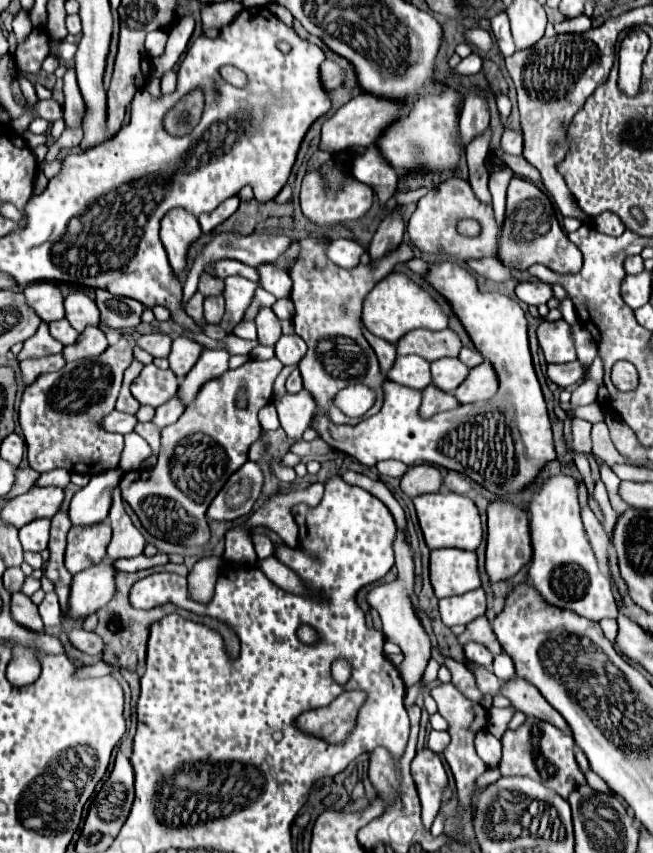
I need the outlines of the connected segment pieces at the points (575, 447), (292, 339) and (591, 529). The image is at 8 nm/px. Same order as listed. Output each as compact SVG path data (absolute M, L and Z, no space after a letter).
M584 419L572 421L572 451L586 453L586 455L590 453L590 449L592 449L590 429L592 429L592 423L588 423Z
M282 335L278 339L274 351L276 351L276 357L284 365L296 365L296 363L300 363L302 355L306 355L306 343L298 335Z
M588 505L581 508L581 518L588 539L595 553L600 571L610 578L609 552L611 551L610 540L602 525Z

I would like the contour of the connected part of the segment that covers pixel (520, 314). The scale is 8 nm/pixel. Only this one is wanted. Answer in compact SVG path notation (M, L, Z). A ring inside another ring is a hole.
M452 261L430 263L424 279L450 303L476 351L488 359L498 373L498 393L494 399L460 405L452 411L422 419L418 415L422 393L386 381L382 385L384 405L374 417L354 427L334 425L328 415L318 409L310 427L330 447L348 453L368 467L384 459L398 459L406 465L432 463L462 473L496 497L518 493L534 483L546 463L556 459L546 401L532 367L524 311L506 295L480 291L476 279Z

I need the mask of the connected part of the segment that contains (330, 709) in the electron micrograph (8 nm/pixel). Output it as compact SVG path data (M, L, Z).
M362 689L346 691L332 705L318 709L318 713L314 713L312 727L310 727L310 711L302 713L294 725L306 735L314 733L316 737L326 739L326 727L342 727L342 725L352 727L356 713L364 701L366 701L366 693Z

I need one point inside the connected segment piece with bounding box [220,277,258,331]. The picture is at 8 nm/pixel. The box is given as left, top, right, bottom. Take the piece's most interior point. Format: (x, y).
(239, 292)

